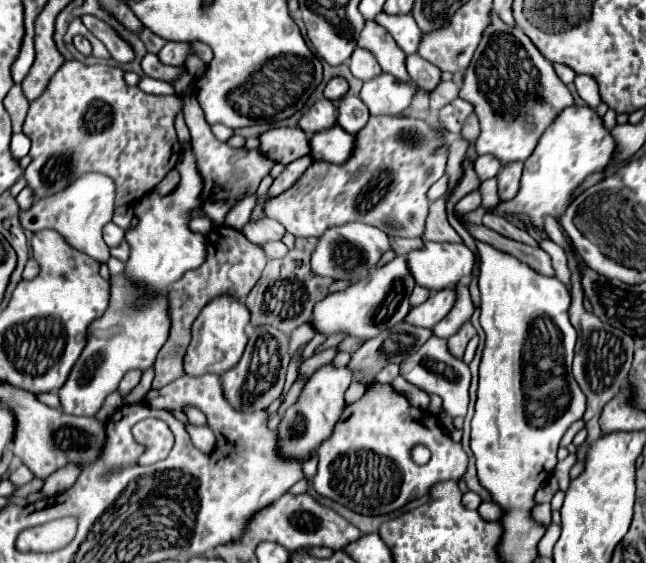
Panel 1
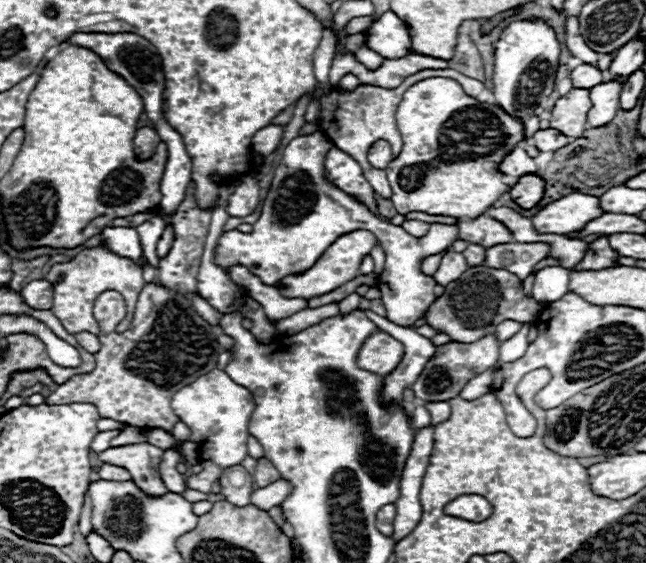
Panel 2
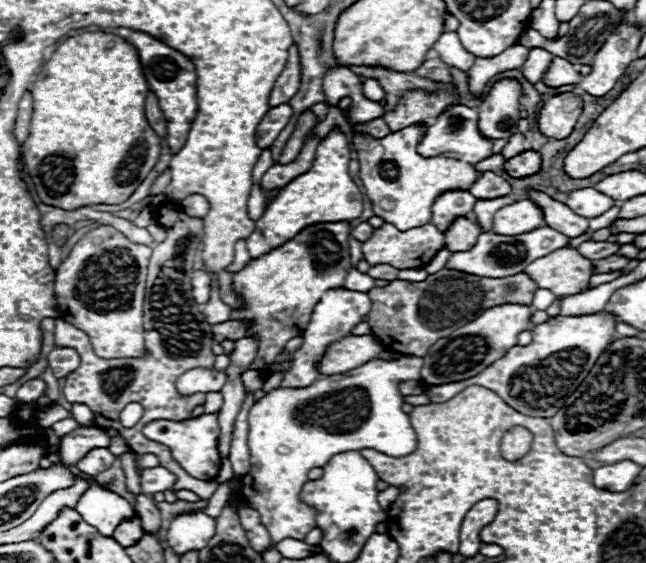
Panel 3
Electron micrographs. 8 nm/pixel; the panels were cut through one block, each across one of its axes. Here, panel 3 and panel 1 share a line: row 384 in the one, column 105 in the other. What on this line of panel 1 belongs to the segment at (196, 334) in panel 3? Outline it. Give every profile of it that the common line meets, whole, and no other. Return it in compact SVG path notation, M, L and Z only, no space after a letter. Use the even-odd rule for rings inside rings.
M64 60L58 72L50 78L46 90L30 102L22 132L32 140L32 162L26 168L24 178L34 190L34 196L44 196L56 194L56 190L62 190L68 182L72 182L72 178L84 172L100 172L110 176L116 184L114 204L132 206L144 194L154 190L154 186L176 166L180 158L180 144L174 132L174 118L180 110L180 96L154 96L136 86L128 86L124 82L124 70L118 66L86 66L78 60Z

